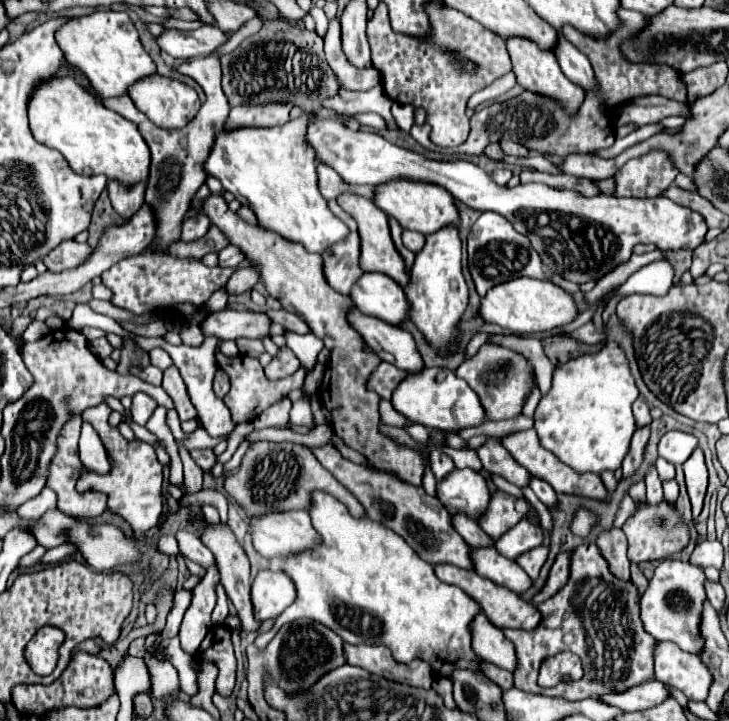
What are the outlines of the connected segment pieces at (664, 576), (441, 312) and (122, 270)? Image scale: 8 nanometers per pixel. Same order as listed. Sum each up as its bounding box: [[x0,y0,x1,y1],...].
[[640,558,706,654],[406,226,468,358],[102,252,234,314]]

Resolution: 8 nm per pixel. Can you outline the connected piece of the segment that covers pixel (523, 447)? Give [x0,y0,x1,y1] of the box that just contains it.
[502,430,608,502]

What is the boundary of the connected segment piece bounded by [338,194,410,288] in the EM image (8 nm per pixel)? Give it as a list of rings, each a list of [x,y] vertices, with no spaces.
[[[342,194],[338,198],[338,204],[342,210],[350,212],[350,216],[358,222],[358,232],[360,232],[360,240],[362,240],[362,244],[360,244],[360,268],[364,272],[382,272],[406,288],[410,284],[410,272],[406,270],[406,262],[398,254],[398,250],[392,242],[392,236],[388,230],[388,216],[382,210],[378,210],[378,206],[372,204],[370,200],[362,198],[362,196],[354,196],[354,194]]]

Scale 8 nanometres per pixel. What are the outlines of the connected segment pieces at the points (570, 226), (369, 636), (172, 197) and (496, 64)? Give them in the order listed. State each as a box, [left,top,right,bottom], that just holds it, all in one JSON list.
[[308,120,708,284],[276,492,482,678],[104,14,264,250],[368,2,510,146]]

